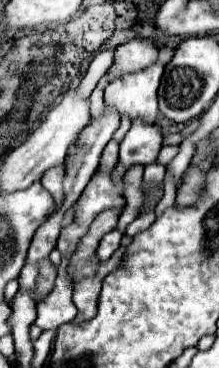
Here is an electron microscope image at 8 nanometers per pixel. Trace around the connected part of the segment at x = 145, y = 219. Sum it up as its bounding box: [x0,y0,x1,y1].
[125,209,155,237]

